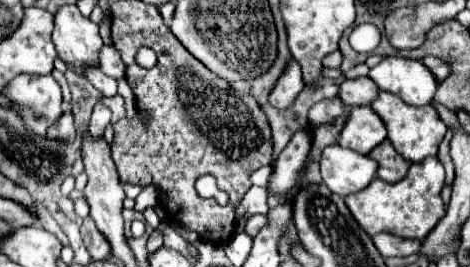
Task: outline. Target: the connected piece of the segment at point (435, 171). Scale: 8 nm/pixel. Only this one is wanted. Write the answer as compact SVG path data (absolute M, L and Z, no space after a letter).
M426 158L418 164L412 164L406 178L400 182L384 182L380 178L374 178L372 184L368 184L364 190L356 194L346 196L346 206L350 208L356 222L370 234L388 232L400 238L416 238L424 240L428 232L438 224L438 220L444 216L444 202L440 198L444 186L444 166L438 158Z

